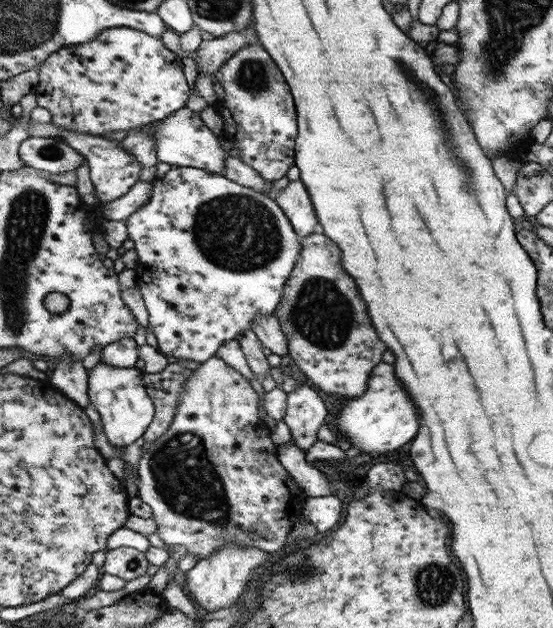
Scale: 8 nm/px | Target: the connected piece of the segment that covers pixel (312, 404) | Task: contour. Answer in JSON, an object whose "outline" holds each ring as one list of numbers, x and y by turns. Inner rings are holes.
{"outline":[[300,383,293,392,287,394,287,409,282,419,291,430,294,445,309,454,308,450,318,440,318,429,331,418,318,392]]}

